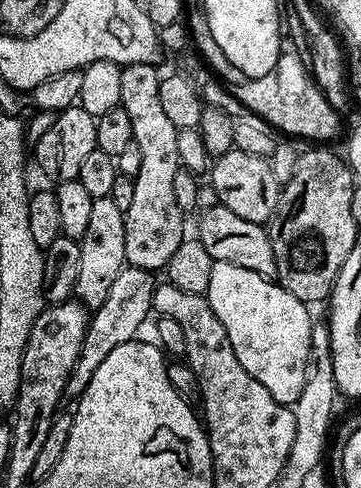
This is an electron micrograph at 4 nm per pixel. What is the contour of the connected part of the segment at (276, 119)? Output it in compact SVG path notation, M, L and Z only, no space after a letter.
M284 29L279 36L279 64L273 68L271 74L258 79L254 83L255 94L247 94L242 105L261 115L276 131L287 136L312 138L312 143L327 144L330 138L339 134L343 126L341 114L330 106L329 100L323 95L321 88L316 84L314 76L308 66L306 53L301 49L300 39L296 31Z

